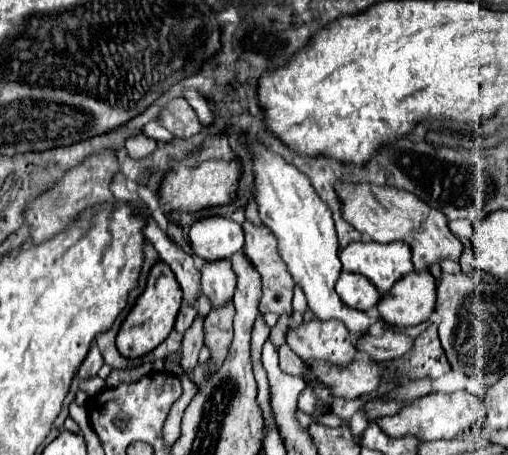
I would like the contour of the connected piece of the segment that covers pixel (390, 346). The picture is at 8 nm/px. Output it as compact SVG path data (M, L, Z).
M386 329L382 335L364 333L364 335L356 337L356 349L368 353L372 361L398 359L412 349L412 343L414 343L412 337L408 337L400 331L392 331L392 329Z

